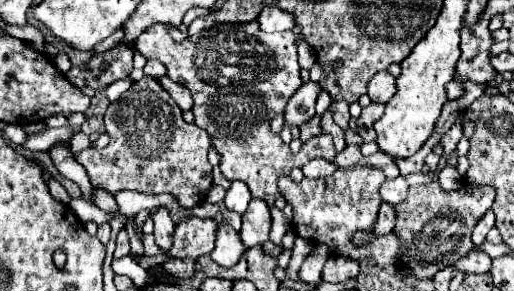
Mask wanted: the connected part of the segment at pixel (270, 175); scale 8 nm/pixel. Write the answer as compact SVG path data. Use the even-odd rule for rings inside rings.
M256 21L248 25L214 25L196 37L186 37L182 43L176 43L164 25L154 23L136 39L134 47L146 59L158 59L164 63L168 77L190 89L194 97L192 113L196 117L196 125L212 135L212 145L220 155L220 171L232 181L244 181L250 187L252 197L260 197L268 203L272 211L270 241L282 247L286 217L274 207L278 197L276 179L290 173L294 167L304 167L316 157L332 161L336 157L336 149L332 137L316 135L304 143L298 153L292 153L290 145L286 145L280 135L270 129L270 121L284 113L288 99L302 87L294 43L296 37L292 31L268 35L258 31L258 35L254 33L252 37L252 29L258 29ZM242 41L248 41L248 51L244 49ZM218 43L224 43L226 49L226 53L220 57L220 65Z

